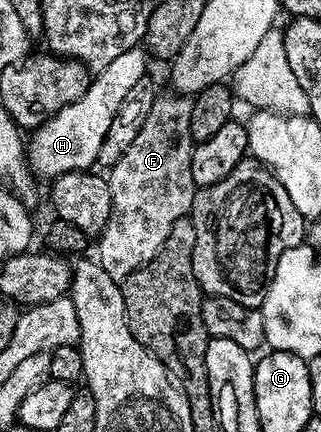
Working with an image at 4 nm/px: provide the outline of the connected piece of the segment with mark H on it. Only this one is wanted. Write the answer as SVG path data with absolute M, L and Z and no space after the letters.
M133 48L117 60L106 63L99 75L92 77L87 90L73 104L61 108L55 115L47 119L41 126L35 127L25 146L27 164L36 179L54 180L62 174L72 174L78 170L87 172L104 151L103 141L109 132L109 124L113 124L113 116L117 116L117 108L121 108L121 100L142 78L148 77L146 49Z

